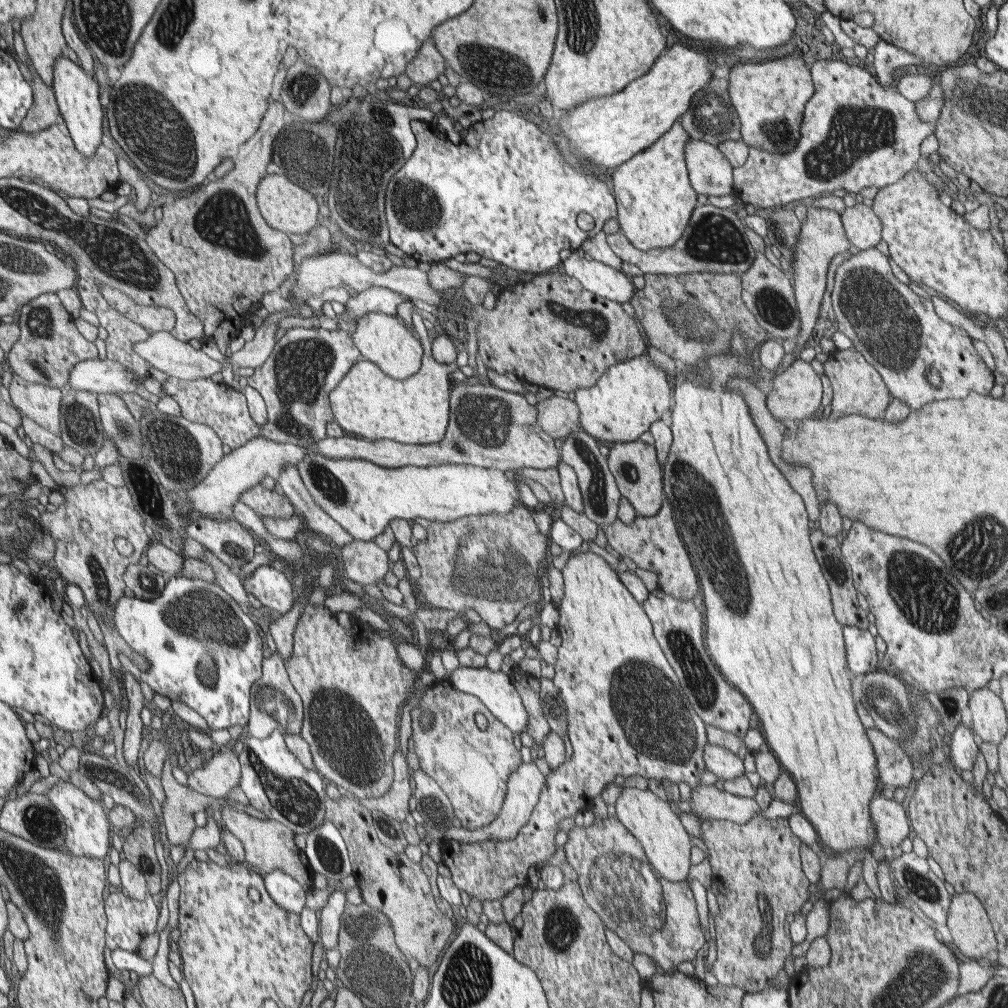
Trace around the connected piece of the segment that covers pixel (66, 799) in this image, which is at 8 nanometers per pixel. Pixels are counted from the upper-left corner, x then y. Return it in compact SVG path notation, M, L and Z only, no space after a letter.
M62 780L53 785L46 796L50 804L54 804L54 808L64 818L66 835L63 850L78 857L105 859L110 850L110 822L108 822L108 814L104 812L102 804L94 802L93 799L90 802L90 798L84 794L84 791Z

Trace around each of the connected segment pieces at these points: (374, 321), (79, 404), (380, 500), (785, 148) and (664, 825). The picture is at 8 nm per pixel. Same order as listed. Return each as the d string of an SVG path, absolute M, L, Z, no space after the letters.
M369 312L359 318L352 332L352 340L362 353L362 359L376 364L387 376L396 380L404 380L416 375L423 368L426 350L420 340L416 340L416 332L400 320L399 315L390 316L380 312Z
M84 390L65 391L60 404L61 438L66 446L84 457L95 455L105 441L96 393Z
M309 452L296 465L310 496L355 540L374 541L392 518L450 522L472 515L507 514L519 506L515 480L494 468L448 464L430 467L384 468L362 458L326 458Z
M784 56L772 62L760 64L738 64L731 68L729 79L729 96L740 123L740 135L750 148L763 148L766 152L790 152L800 138L805 104L814 94L815 86L810 69L806 68L800 56Z
M624 787L616 801L616 816L620 823L635 834L639 844L643 846L644 854L651 860L652 868L672 882L684 882L690 870L690 836L680 824L678 816L670 808L670 804L659 798L650 789L641 790L634 787Z

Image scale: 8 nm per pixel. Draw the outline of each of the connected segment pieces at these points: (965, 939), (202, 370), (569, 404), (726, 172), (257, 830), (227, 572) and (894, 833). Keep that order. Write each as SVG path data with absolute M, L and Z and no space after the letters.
M971 892L952 896L946 925L958 951L970 959L993 955L999 949L984 904Z
M171 332L152 333L147 340L135 344L136 355L143 357L156 370L166 373L171 378L180 380L206 379L222 370L222 364L212 360L200 349L194 349L192 343L184 343L174 338Z
M553 395L536 404L536 414L542 428L553 438L564 438L582 430L580 410L572 400Z
M687 140L686 163L696 192L704 196L734 192L733 166L717 146L702 140Z
M228 806L221 809L221 827L228 830L234 837L240 840L244 848L245 861L254 867L260 874L264 875L274 870L282 870L291 875L304 891L311 893L314 889L313 869L311 868L305 853L299 850L294 842L295 833L276 820L264 821L249 816L244 811L236 810Z
M205 548L205 551L205 556L200 560L208 563L209 567L214 569L215 583L231 593L240 604L245 607L251 606L250 601L248 601L249 592L245 589L237 571L224 564L211 550Z
M876 796L870 801L870 810L876 839L882 847L898 847L910 835L909 817L894 799Z

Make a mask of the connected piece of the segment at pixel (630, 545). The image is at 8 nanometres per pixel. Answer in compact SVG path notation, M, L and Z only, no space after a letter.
M664 500L658 515L636 515L630 524L616 519L611 525L602 525L608 544L621 554L628 556L638 567L651 570L658 575L658 588L680 600L690 600L698 594L701 584L691 556L683 543L671 504Z

